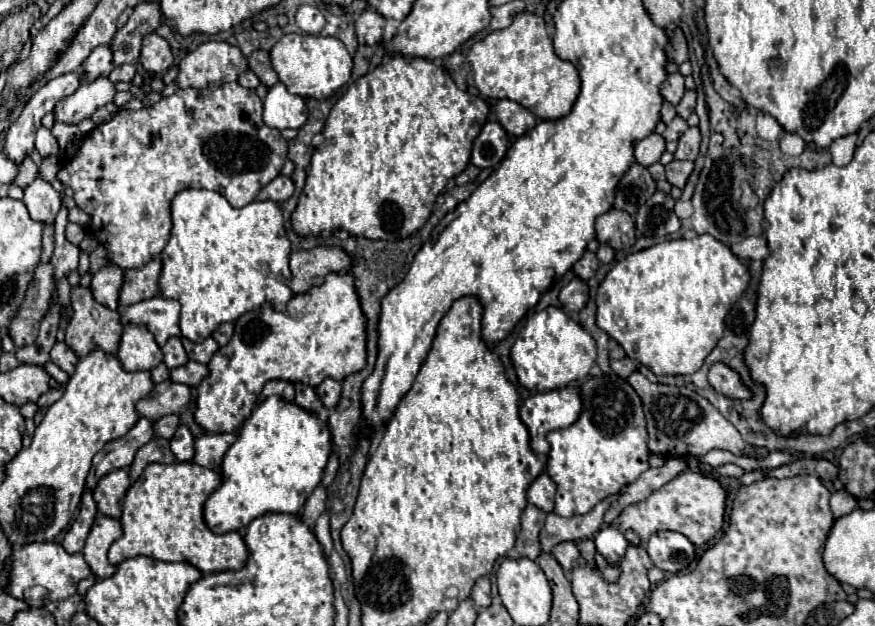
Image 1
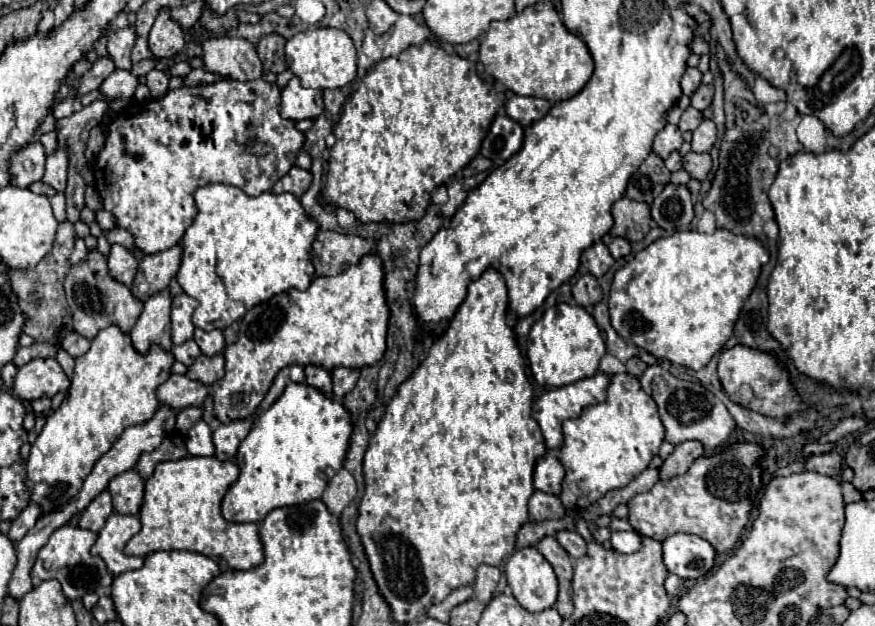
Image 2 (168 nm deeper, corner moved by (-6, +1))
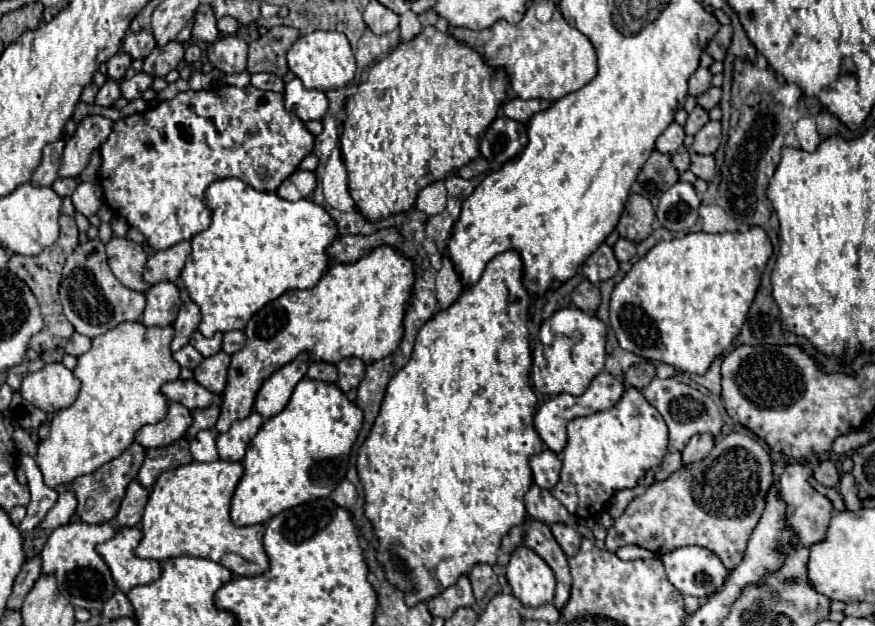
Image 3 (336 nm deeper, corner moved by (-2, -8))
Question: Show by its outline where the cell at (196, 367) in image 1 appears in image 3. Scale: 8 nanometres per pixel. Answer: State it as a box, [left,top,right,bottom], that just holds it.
[194,352,230,394]

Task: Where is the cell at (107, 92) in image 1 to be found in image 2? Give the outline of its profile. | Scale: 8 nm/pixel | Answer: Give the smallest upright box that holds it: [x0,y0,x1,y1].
[100,69,138,101]

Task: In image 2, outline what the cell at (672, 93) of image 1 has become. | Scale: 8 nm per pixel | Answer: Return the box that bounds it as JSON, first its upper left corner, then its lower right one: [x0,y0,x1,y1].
[682,67,702,95]

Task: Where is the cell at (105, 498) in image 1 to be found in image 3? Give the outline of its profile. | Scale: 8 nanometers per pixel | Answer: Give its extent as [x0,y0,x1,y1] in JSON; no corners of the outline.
[116,480,148,526]

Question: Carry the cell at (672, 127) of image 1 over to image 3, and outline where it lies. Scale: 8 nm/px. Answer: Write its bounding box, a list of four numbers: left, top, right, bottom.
[684,106,708,136]

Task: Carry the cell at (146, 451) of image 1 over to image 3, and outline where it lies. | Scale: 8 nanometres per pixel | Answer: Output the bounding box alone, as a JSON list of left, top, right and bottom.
[138,438,192,490]

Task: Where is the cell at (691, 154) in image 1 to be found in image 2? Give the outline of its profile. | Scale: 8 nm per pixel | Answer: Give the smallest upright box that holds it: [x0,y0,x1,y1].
[692,119,716,153]

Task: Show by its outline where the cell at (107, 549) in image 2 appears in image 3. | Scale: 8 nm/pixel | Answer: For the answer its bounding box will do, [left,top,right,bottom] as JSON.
[96,528,160,592]

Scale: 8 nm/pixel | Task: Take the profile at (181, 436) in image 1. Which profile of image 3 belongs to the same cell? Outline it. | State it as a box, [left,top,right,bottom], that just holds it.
[190,430,218,462]

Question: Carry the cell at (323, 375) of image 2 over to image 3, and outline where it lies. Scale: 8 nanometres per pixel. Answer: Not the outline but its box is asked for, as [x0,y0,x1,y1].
[306,362,336,384]

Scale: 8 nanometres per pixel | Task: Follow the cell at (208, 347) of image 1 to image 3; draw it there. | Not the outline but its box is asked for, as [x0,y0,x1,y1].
[190,330,222,358]

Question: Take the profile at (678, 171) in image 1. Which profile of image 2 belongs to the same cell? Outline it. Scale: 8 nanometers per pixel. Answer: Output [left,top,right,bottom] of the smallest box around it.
[684,153,712,181]

